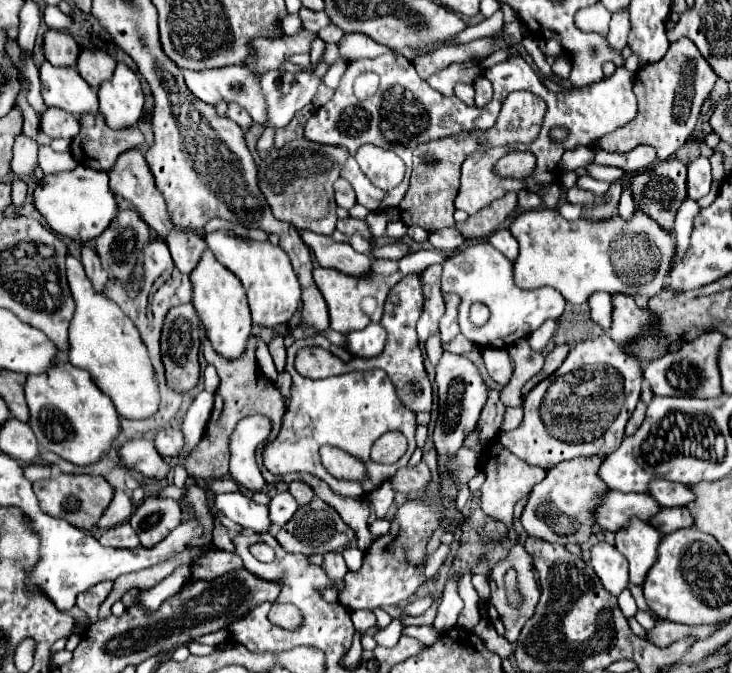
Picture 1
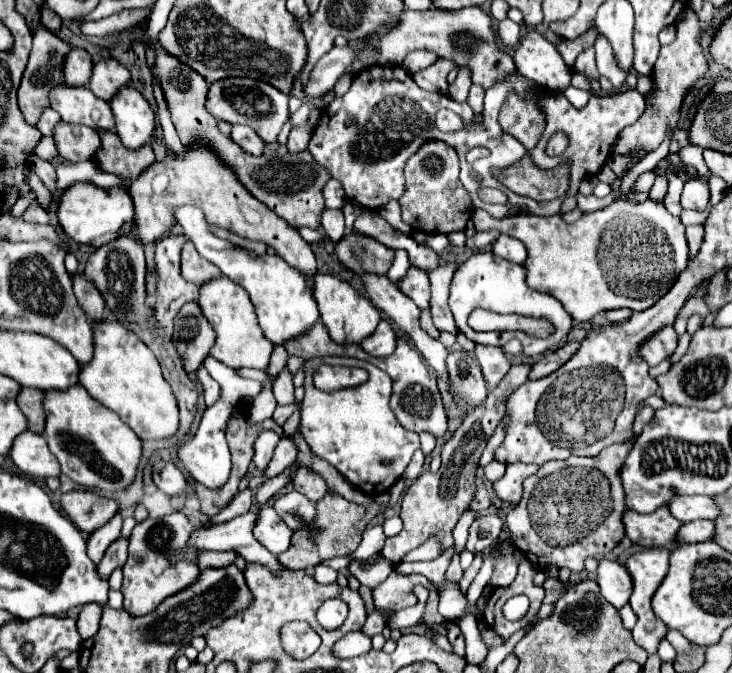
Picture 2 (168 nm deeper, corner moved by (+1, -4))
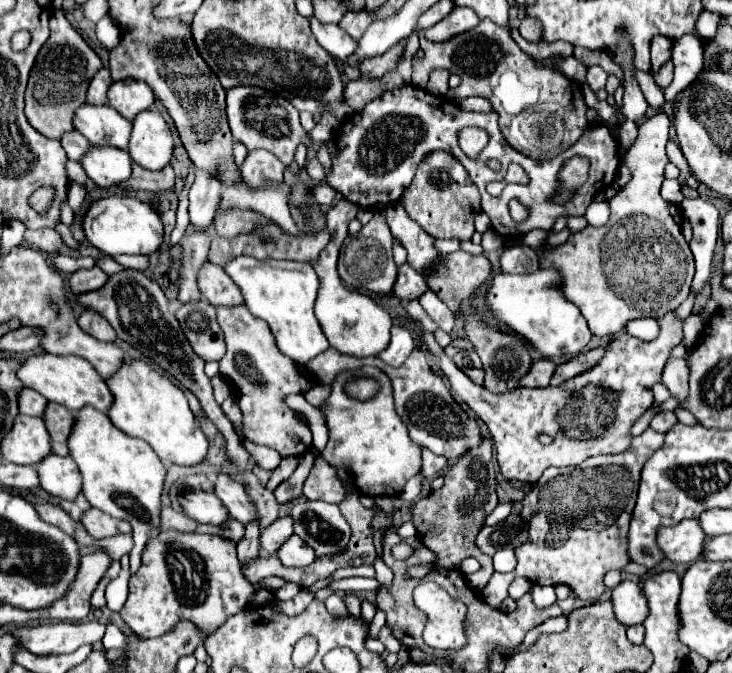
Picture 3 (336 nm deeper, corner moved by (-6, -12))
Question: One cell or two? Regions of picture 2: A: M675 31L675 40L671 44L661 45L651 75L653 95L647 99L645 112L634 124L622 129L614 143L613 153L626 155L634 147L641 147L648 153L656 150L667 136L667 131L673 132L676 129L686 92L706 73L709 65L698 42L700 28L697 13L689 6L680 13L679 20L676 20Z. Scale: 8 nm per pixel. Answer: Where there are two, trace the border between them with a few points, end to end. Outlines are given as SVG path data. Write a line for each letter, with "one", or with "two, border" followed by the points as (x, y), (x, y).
A: one

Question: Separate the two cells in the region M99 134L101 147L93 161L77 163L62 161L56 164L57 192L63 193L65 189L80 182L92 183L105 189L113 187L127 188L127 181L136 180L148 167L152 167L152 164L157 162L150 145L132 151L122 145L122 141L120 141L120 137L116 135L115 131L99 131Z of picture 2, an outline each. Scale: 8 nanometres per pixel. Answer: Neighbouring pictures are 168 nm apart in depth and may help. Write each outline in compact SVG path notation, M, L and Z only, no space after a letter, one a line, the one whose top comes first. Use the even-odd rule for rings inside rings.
M99 131L99 134L101 147L94 161L103 172L124 178L125 182L134 181L157 162L150 145L132 151L122 145L115 131Z
M95 161L68 162L56 164L57 192L63 193L76 183L92 183L101 188L127 188L124 178L115 174L103 172L96 166Z

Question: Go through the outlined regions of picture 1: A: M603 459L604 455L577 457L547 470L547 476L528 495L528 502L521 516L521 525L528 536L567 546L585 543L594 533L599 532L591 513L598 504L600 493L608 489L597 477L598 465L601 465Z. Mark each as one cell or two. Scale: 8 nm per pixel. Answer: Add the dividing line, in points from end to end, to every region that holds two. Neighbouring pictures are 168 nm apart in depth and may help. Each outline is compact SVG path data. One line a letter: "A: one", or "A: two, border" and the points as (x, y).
A: one

